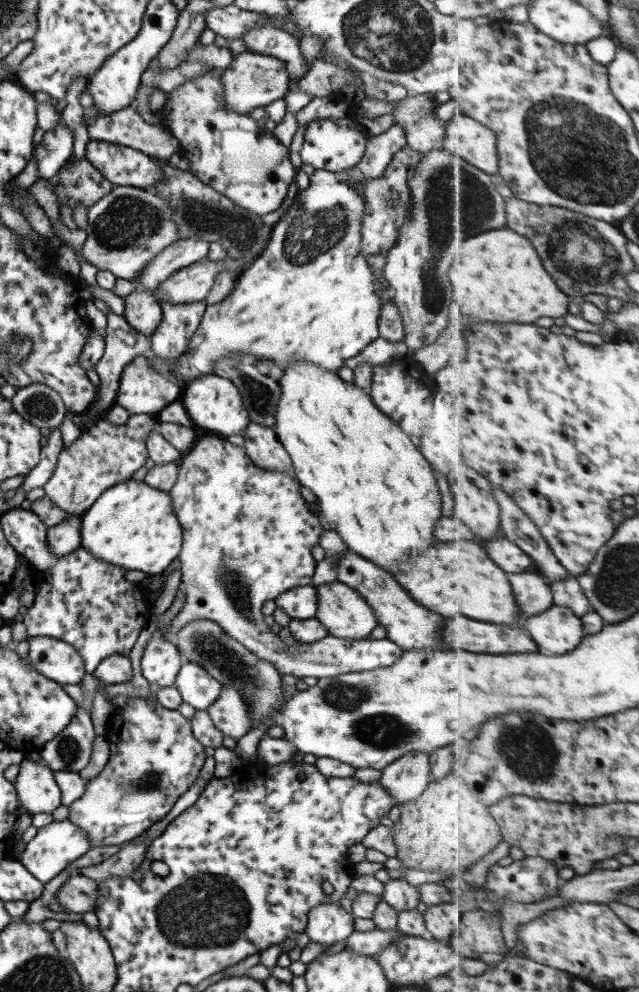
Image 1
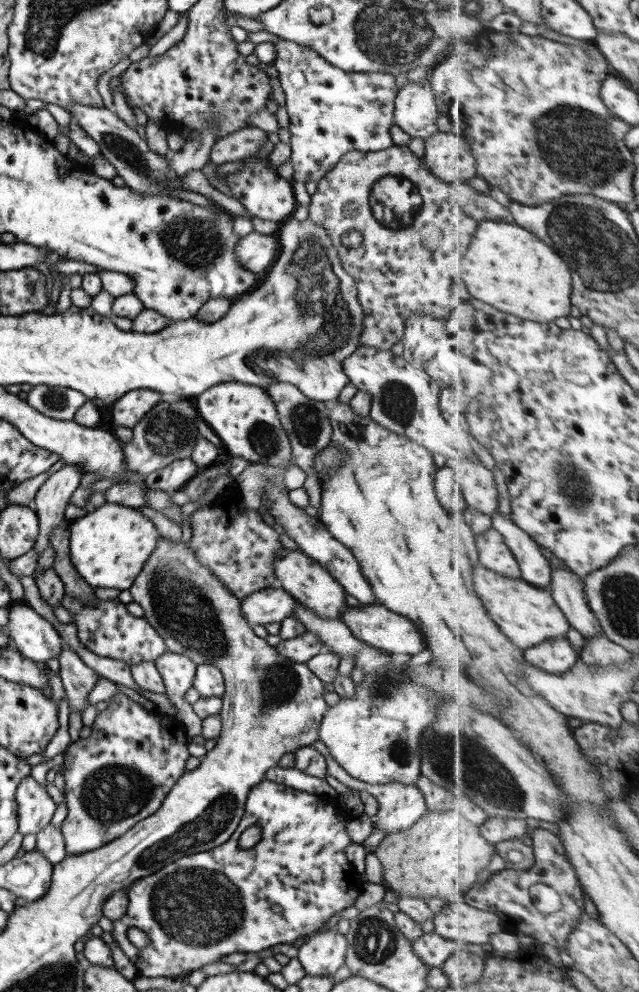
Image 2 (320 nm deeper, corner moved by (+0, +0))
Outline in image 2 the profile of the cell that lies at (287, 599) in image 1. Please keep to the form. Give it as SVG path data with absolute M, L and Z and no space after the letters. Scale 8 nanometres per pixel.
M274 585L252 593L240 600L242 617L251 626L281 622L292 613L295 600L280 586Z

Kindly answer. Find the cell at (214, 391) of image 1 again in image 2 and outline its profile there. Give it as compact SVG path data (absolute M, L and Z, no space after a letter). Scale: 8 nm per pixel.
M221 382L192 398L200 420L221 439L230 458L238 456L248 463L279 466L292 460L291 445L285 429L277 420L273 401L264 389L253 384Z

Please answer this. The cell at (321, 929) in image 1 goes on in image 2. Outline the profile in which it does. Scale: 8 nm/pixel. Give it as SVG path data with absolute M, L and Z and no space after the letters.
M334 928L309 935L295 958L309 976L325 976L333 974L344 963L345 951L345 937Z

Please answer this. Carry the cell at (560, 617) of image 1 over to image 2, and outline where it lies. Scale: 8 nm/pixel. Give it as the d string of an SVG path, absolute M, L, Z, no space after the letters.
M568 637L546 640L537 647L525 650L524 653L529 662L543 668L548 674L561 675L569 672L581 659Z

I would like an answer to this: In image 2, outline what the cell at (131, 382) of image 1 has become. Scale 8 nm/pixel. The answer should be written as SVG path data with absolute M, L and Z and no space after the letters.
M138 388L138 390L126 392L111 403L113 427L121 426L132 429L159 401L161 401L161 394L154 390Z

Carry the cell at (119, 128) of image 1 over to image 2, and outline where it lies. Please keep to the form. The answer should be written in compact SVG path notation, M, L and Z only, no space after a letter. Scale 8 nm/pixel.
M254 126L236 130L213 143L208 156L209 162L215 165L225 164L225 162L236 162L246 156L257 154L259 146L265 144L270 138L265 131Z

